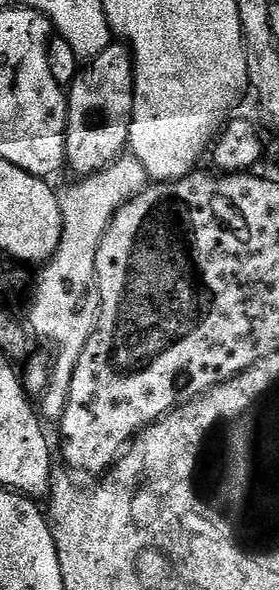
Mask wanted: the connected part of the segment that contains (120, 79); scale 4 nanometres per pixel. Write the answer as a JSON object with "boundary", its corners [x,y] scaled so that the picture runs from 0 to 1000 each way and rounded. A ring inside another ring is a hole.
{"boundary":[[[394,75],[384,81],[369,81],[369,88],[355,88],[355,95],[315,100],[280,117],[269,136],[240,147],[240,171],[247,175],[247,188],[240,190],[240,203],[247,208],[233,212],[233,271],[244,286],[262,286],[276,298],[315,298],[348,295],[358,288],[376,288],[419,268],[437,266],[452,259],[462,244],[462,205],[470,203],[470,190],[477,188],[477,100],[466,86],[434,75]]]}

